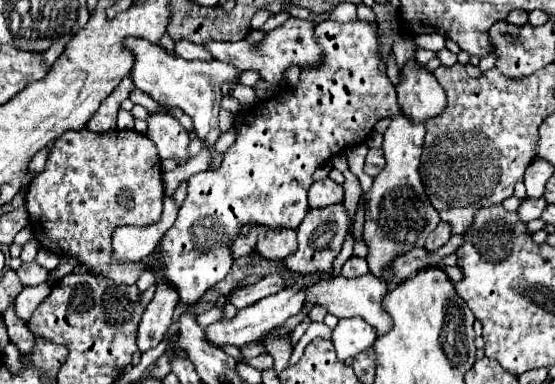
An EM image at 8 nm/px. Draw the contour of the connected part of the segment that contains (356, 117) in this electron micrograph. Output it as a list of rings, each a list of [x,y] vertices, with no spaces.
[[[359,19],[351,23],[327,20],[315,26],[315,36],[324,52],[323,65],[319,69],[301,71],[301,81],[295,89],[281,91],[273,101],[261,103],[261,109],[251,109],[243,121],[243,129],[239,129],[235,145],[227,149],[221,169],[201,171],[187,181],[187,199],[179,209],[177,221],[155,247],[151,265],[153,273],[163,271],[161,277],[177,289],[181,305],[195,305],[207,289],[229,273],[233,263],[229,247],[245,223],[297,229],[309,209],[307,189],[313,183],[313,171],[333,155],[363,143],[379,119],[399,115],[397,93],[379,57],[377,29],[373,25]]]

